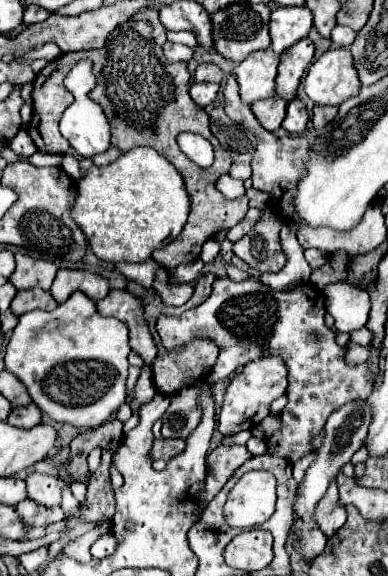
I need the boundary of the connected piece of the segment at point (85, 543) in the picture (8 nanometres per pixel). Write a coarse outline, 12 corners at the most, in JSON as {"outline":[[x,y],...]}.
{"outline":[[111,522],[69,542],[63,552],[71,558],[91,560],[89,546],[107,534]]}

